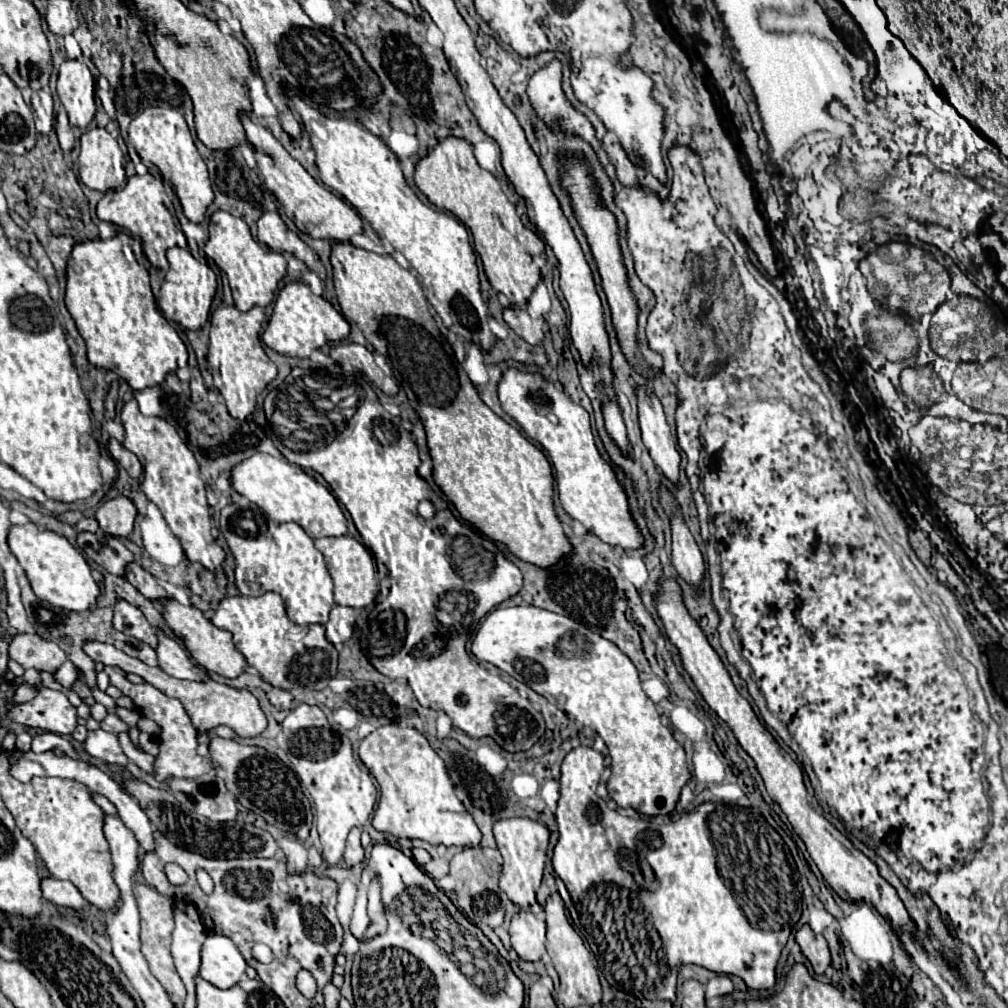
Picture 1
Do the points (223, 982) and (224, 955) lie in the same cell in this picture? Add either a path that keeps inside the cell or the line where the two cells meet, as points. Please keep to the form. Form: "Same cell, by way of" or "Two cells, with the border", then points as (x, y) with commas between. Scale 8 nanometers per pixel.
Same cell, by way of (223, 964)

